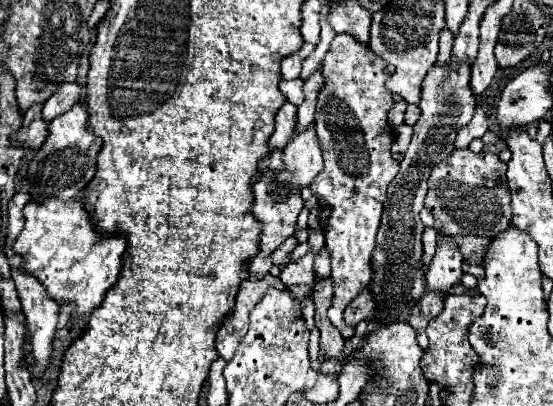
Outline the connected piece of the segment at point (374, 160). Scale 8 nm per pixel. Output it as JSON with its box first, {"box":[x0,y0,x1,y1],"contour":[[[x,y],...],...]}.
{"box":[312,34,400,340],"contour":[[[338,34],[332,40],[322,66],[324,66],[326,82],[318,96],[318,106],[316,106],[316,134],[318,134],[322,152],[324,152],[324,170],[312,182],[312,192],[318,198],[318,202],[330,210],[330,218],[324,224],[326,248],[332,258],[332,280],[334,280],[334,298],[332,298],[332,306],[328,310],[328,318],[340,330],[342,338],[348,340],[354,336],[354,328],[346,326],[342,314],[344,314],[344,308],[372,280],[370,256],[376,246],[376,232],[378,232],[382,208],[386,202],[386,188],[388,188],[390,180],[398,174],[398,168],[400,168],[398,162],[390,156],[394,130],[386,118],[394,100],[392,100],[392,94],[384,86],[386,78],[390,76],[384,72],[386,62],[380,56],[374,56],[374,52],[368,46],[362,46],[350,34]]]}

